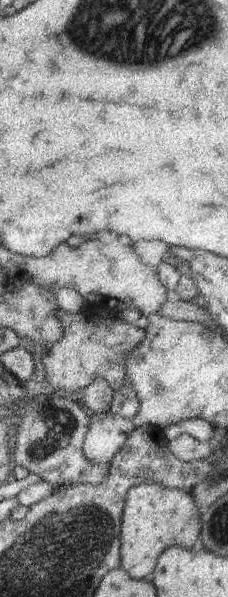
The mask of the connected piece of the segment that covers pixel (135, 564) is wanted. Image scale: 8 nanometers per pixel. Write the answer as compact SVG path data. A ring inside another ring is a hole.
M142 484L130 491L123 519L124 564L130 576L144 579L155 574L159 560L170 546L186 544L194 548L202 536L202 516L194 494L186 490L172 490L161 484Z

